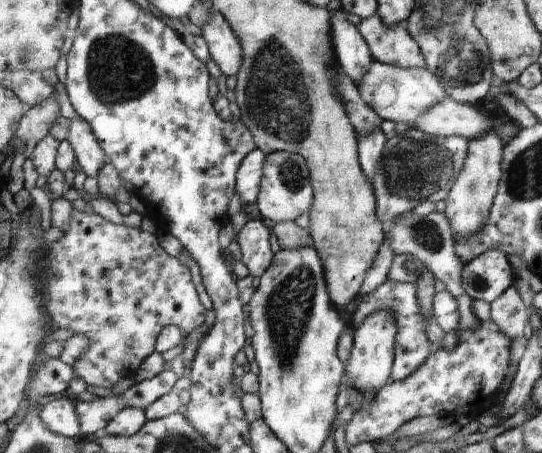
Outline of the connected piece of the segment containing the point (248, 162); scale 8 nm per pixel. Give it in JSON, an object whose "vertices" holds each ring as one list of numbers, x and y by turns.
{"vertices":[[256,148,243,159,243,163,239,167,239,177,236,178,236,193,240,195,244,206,259,199,266,159,267,154]]}

